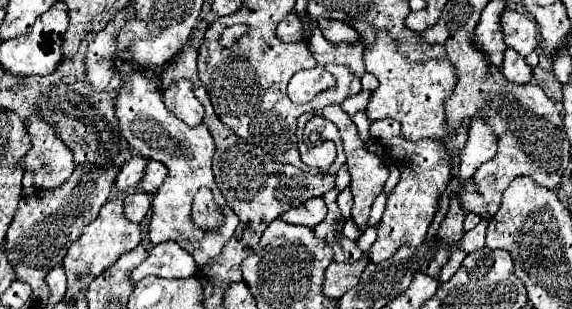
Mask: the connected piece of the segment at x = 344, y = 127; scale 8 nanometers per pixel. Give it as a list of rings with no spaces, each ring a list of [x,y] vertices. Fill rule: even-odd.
[[[330,105],[326,111],[316,111],[318,115],[324,115],[326,119],[330,119],[332,123],[336,123],[340,135],[342,135],[342,141],[344,141],[344,153],[346,153],[346,163],[348,163],[348,171],[352,175],[352,181],[350,181],[350,191],[354,195],[354,207],[352,207],[352,221],[358,225],[358,227],[364,227],[368,217],[370,217],[370,205],[372,201],[376,199],[376,195],[382,193],[384,189],[384,183],[388,179],[388,167],[386,163],[380,159],[380,157],[372,157],[372,153],[366,153],[366,149],[362,149],[364,141],[360,139],[358,135],[358,129],[356,125],[352,123],[350,115],[344,113],[340,109],[340,105]]]

